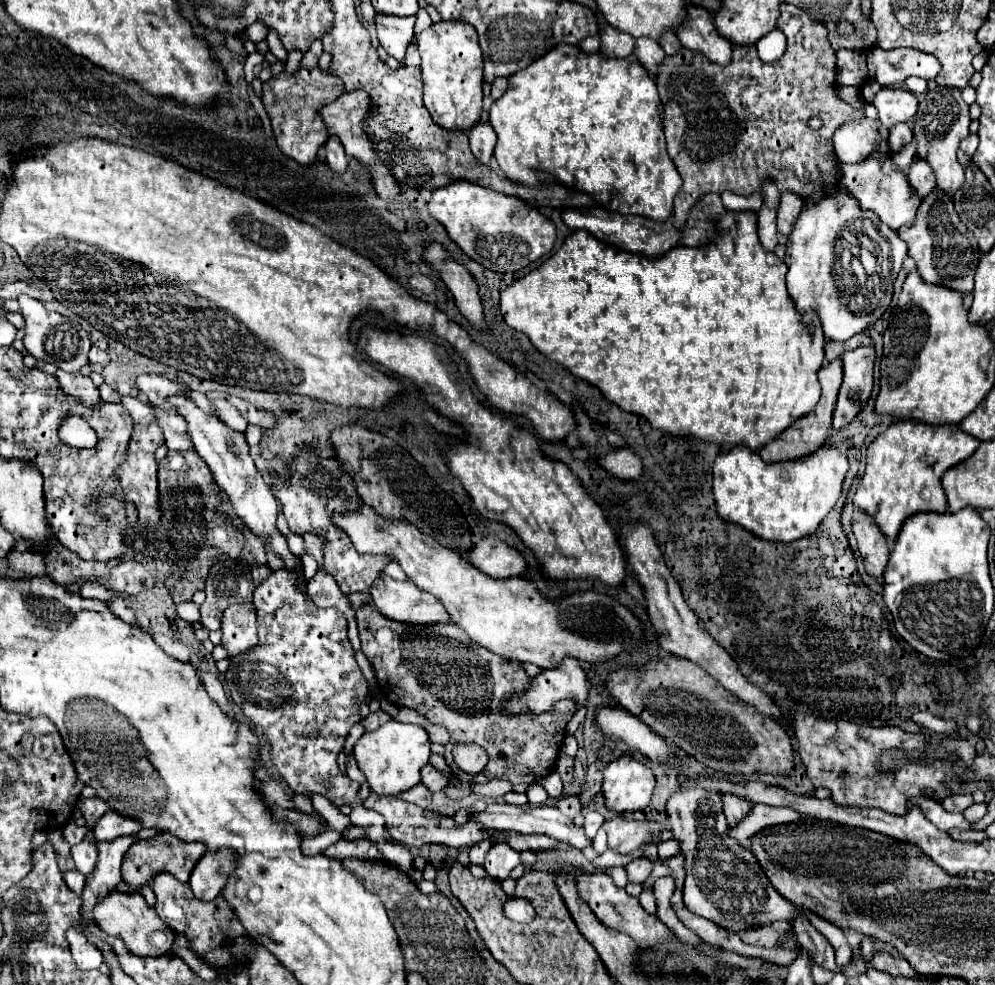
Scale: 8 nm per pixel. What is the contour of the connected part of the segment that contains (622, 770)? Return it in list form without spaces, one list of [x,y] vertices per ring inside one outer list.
[[[622,754],[604,768],[602,794],[606,806],[616,812],[642,810],[648,806],[656,776],[650,766],[636,760],[632,754]]]

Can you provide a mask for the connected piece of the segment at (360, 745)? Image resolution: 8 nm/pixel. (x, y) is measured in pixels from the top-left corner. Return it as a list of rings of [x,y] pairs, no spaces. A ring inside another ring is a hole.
[[[390,720],[374,732],[364,732],[354,746],[354,760],[366,776],[372,792],[378,796],[396,796],[420,782],[420,768],[428,764],[430,740],[428,732],[418,724]]]

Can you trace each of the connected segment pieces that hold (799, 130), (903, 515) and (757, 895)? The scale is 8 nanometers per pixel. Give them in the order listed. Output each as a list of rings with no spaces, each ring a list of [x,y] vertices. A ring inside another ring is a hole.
[[[782,2],[778,28],[786,34],[788,50],[782,60],[772,66],[764,64],[754,46],[734,46],[732,62],[722,68],[712,64],[698,52],[682,48],[676,56],[666,56],[664,64],[658,70],[658,92],[664,104],[664,132],[668,142],[668,154],[676,164],[684,186],[674,198],[674,216],[672,222],[676,228],[686,228],[688,214],[700,198],[700,192],[724,192],[732,190],[742,196],[762,192],[762,186],[774,182],[780,196],[790,190],[800,196],[804,204],[820,202],[830,196],[834,190],[840,190],[840,162],[832,146],[832,134],[836,126],[842,126],[846,120],[864,118],[862,110],[848,106],[836,98],[836,70],[834,70],[834,50],[826,38],[826,28],[808,18],[804,10]],[[818,116],[822,126],[812,130],[808,120]]]
[[[894,422],[868,446],[866,472],[854,494],[854,506],[868,512],[886,538],[896,540],[910,516],[918,512],[946,512],[946,494],[940,484],[942,474],[974,454],[978,444],[976,438],[970,438],[958,426]]]
[[[696,792],[696,806],[692,804],[690,794],[674,794],[672,806],[668,810],[668,826],[672,838],[680,842],[680,850],[684,854],[684,904],[690,912],[712,920],[716,926],[724,928],[726,932],[742,932],[748,928],[760,928],[772,924],[776,920],[794,922],[798,918],[806,918],[814,928],[824,934],[836,950],[836,962],[840,967],[848,964],[852,958],[852,948],[844,938],[844,932],[824,918],[792,906],[786,898],[780,898],[780,892],[768,882],[764,870],[760,870],[756,856],[742,848],[738,842],[728,838],[728,824],[722,814],[722,802],[718,794],[698,794]]]

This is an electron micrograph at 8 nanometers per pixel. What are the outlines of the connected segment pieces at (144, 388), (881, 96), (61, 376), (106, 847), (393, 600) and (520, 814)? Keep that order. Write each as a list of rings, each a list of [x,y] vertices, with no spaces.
[[[148,374],[138,376],[138,390],[142,392],[142,396],[146,396],[146,400],[152,406],[158,406],[162,410],[172,408],[170,402],[168,402],[168,396],[186,394],[184,388],[180,388],[174,382],[170,382],[168,378],[164,378],[164,376],[148,376]]]
[[[882,88],[874,102],[880,114],[880,122],[886,128],[892,128],[898,122],[908,122],[918,110],[918,98],[902,88]]]
[[[56,370],[56,378],[58,378],[58,382],[60,382],[60,386],[64,388],[66,394],[82,398],[84,404],[92,406],[92,404],[96,404],[100,400],[98,388],[92,384],[92,380],[88,376],[70,374],[70,372],[64,372],[64,370]]]
[[[118,836],[114,840],[98,842],[98,864],[96,870],[86,878],[86,888],[82,894],[82,914],[84,918],[92,920],[90,910],[96,904],[96,898],[114,890],[122,876],[120,864],[126,850],[136,842],[136,836]]]
[[[380,576],[372,586],[370,594],[380,614],[390,620],[404,624],[450,624],[448,612],[440,600],[432,594],[418,590],[412,582],[398,582],[388,576]]]
[[[502,798],[500,800],[488,800],[486,812],[470,812],[470,820],[474,822],[484,822],[484,826],[492,826],[496,830],[512,830],[512,832],[522,832],[522,834],[546,834],[556,840],[564,840],[570,846],[582,850],[590,846],[592,842],[586,838],[584,830],[574,826],[568,816],[564,816],[558,808],[554,806],[538,806],[538,808],[528,808],[528,806],[510,806]]]

